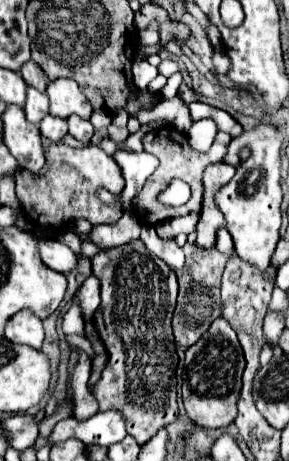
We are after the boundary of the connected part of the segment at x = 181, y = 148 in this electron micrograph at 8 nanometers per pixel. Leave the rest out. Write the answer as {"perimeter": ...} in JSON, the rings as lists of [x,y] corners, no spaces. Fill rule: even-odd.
{"perimeter":[[[165,126],[161,132],[147,132],[147,134],[143,136],[143,150],[149,152],[149,154],[153,154],[153,156],[157,156],[157,158],[159,158],[159,166],[157,166],[157,170],[147,178],[145,186],[141,188],[141,192],[133,198],[133,206],[135,206],[135,212],[137,212],[137,214],[153,214],[153,216],[139,216],[139,220],[141,220],[143,224],[157,224],[157,222],[165,222],[165,220],[171,220],[171,218],[177,218],[177,216],[185,216],[185,214],[191,214],[191,212],[199,212],[199,210],[201,210],[201,198],[203,198],[201,174],[203,174],[205,166],[215,164],[215,162],[221,160],[221,156],[225,156],[229,140],[231,140],[229,134],[219,132],[217,138],[215,138],[215,142],[213,142],[213,146],[211,146],[211,150],[209,150],[209,154],[207,154],[207,152],[201,154],[201,152],[195,152],[193,148],[189,148],[187,136],[185,136],[183,132],[179,132],[177,128],[173,128],[173,126]],[[173,178],[181,178],[181,180],[187,182],[189,188],[191,188],[191,198],[189,198],[189,202],[187,202],[185,206],[175,208],[175,210],[165,208],[165,206],[161,206],[161,204],[157,202],[157,194],[159,194]]]}

